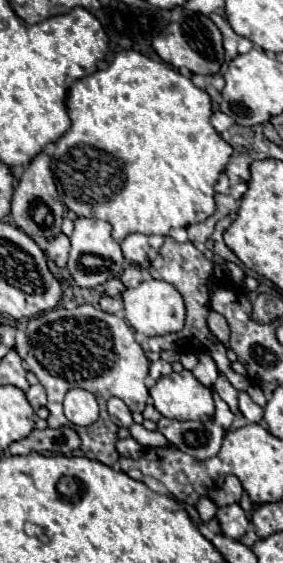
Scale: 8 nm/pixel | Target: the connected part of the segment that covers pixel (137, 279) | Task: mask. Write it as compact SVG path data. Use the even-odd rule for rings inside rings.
M126 266L126 270L124 270L122 276L120 276L120 280L124 282L126 288L134 288L134 286L138 286L144 278L146 278L146 274L144 274L138 266Z

